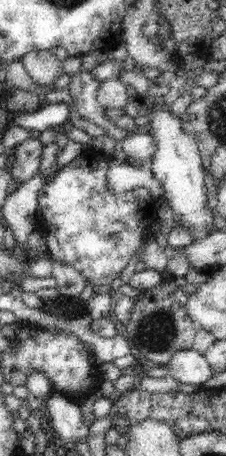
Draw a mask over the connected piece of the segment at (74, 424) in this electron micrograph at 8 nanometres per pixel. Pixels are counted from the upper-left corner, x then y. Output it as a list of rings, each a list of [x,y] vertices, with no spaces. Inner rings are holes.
[[[49,394],[46,403],[49,410],[52,428],[61,439],[86,439],[89,435],[89,424],[85,424],[83,413],[79,405],[73,404],[66,397],[59,394]]]

